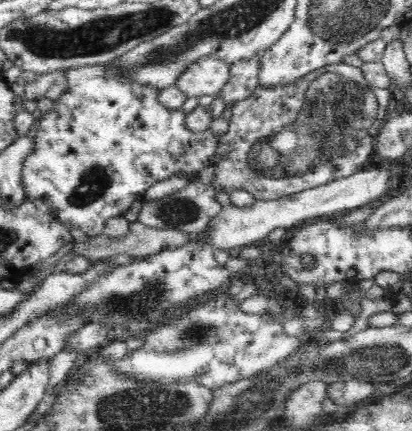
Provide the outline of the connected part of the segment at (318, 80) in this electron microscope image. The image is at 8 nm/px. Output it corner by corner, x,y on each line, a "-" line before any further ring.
346,63
323,66
321,69
313,70
313,72
306,74
306,76
300,78
300,80
292,83
292,85
281,87
280,89
260,89
260,86
258,86
257,90
247,100
238,102
232,106
232,116
229,120
227,134
219,138
217,149
212,156
212,164
210,164
214,166
214,182
218,182
224,192
230,193
232,190
247,190
258,200
288,197
291,194
296,194
309,188
316,188
321,184
356,174
362,170
362,164
364,164
367,159
370,160
370,157
375,157
375,138
378,138
378,134
382,132
382,126
387,120
386,108
388,108
390,98
393,97
393,95
390,94
390,90
372,86
372,84
364,78
360,67
354,67

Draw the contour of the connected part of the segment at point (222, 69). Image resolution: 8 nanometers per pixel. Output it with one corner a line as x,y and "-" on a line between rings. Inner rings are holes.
204,57
178,78
177,88
186,97
217,96
229,84
230,65
217,58

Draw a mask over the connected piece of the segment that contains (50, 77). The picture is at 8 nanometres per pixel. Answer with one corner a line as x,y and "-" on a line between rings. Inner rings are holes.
55,70
46,74
37,75
36,80
26,82
23,99
37,100
47,98
55,101
67,94
69,90
68,75
65,70

